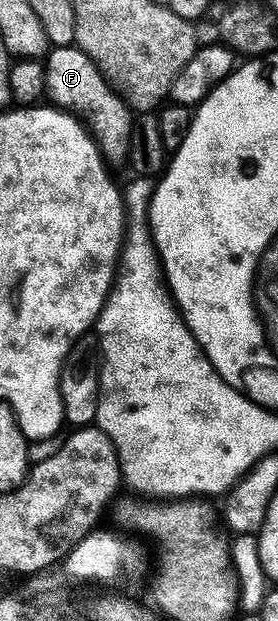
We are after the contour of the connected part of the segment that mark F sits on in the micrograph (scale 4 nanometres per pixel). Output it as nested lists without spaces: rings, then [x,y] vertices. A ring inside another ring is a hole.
[[[57,46],[48,49],[45,55],[47,67],[46,97],[60,110],[66,110],[78,116],[93,133],[99,149],[112,163],[119,162],[131,153],[131,127],[133,111],[123,97],[105,80],[105,76],[85,56],[78,46]]]

